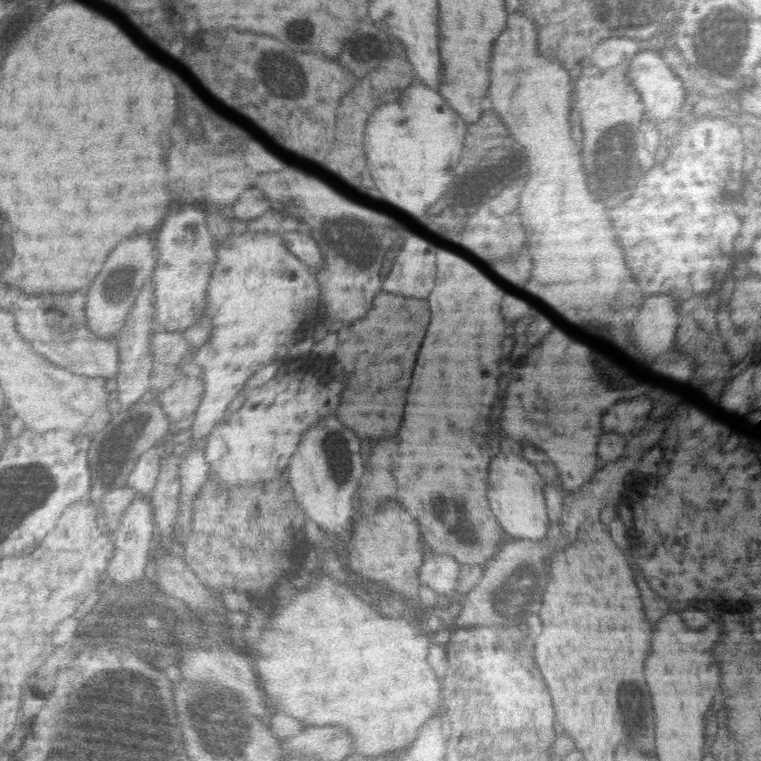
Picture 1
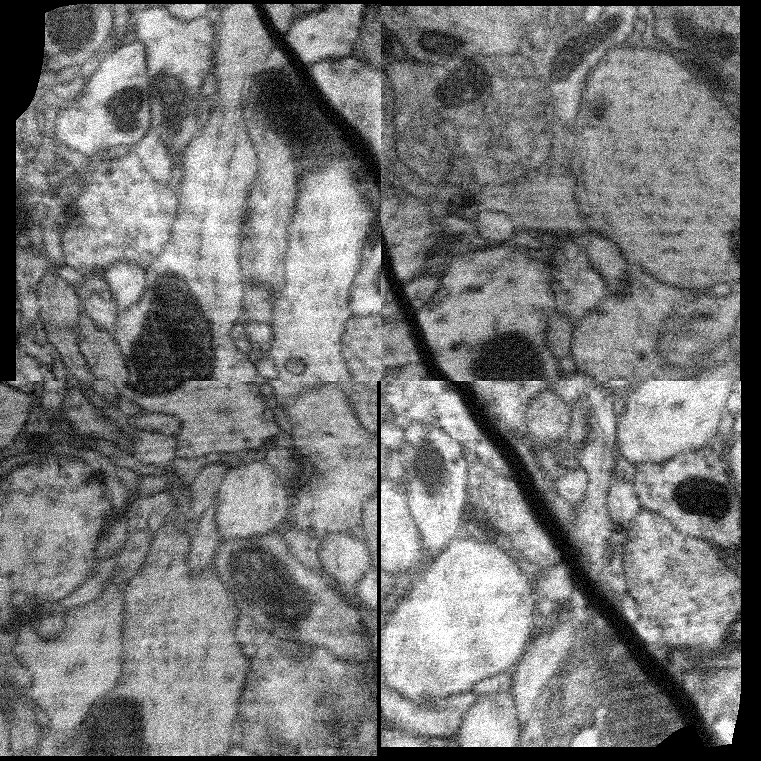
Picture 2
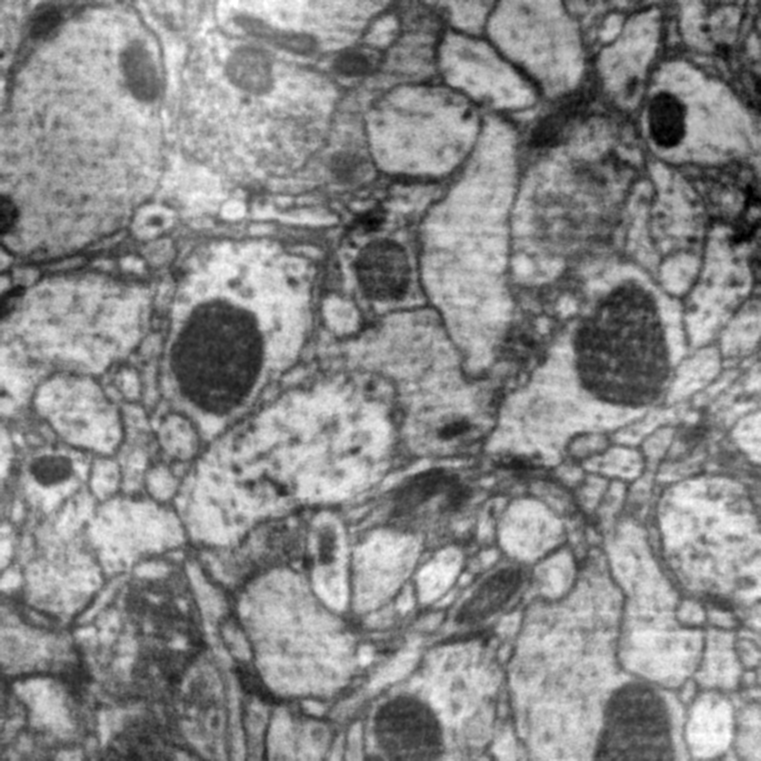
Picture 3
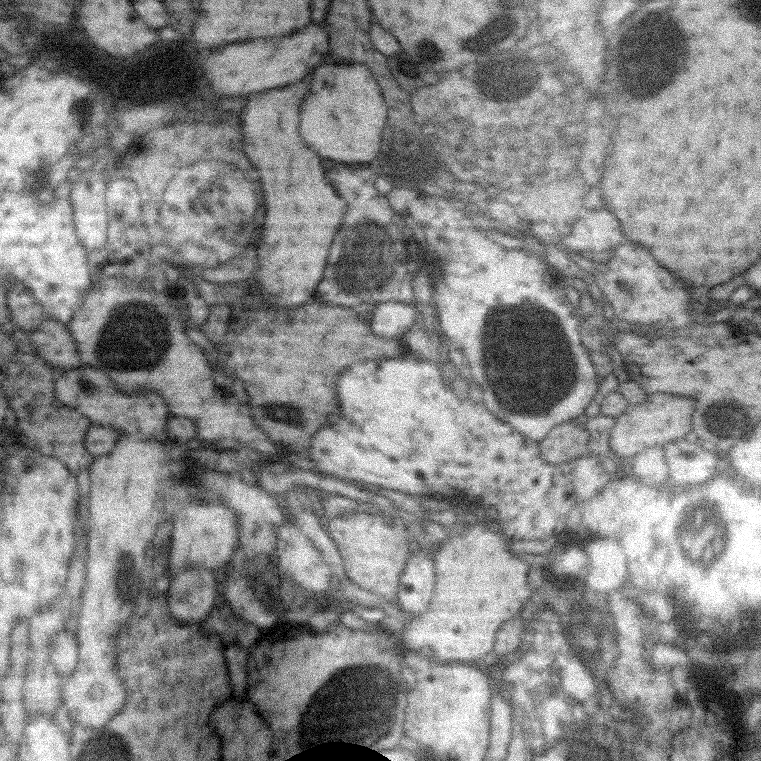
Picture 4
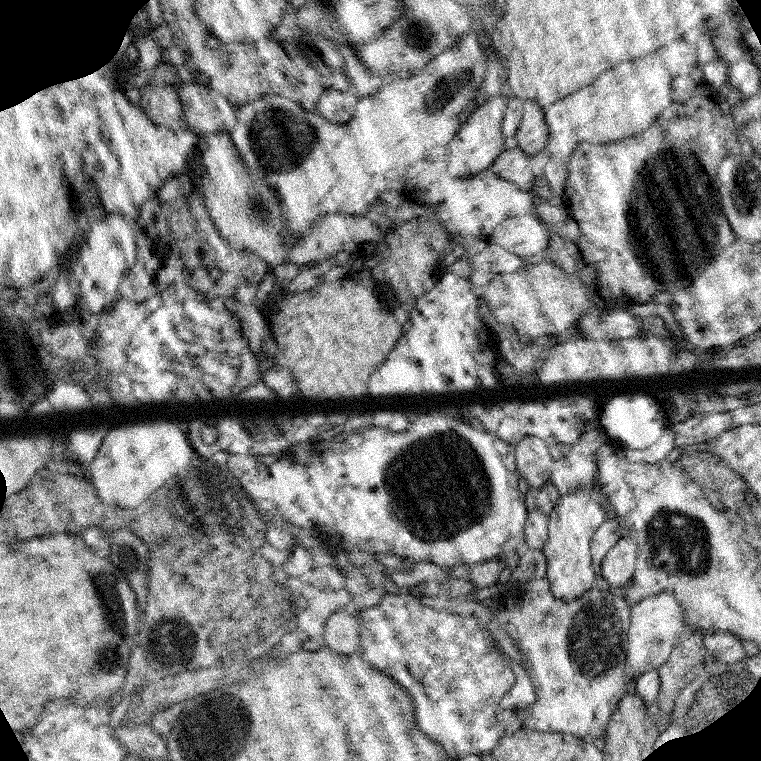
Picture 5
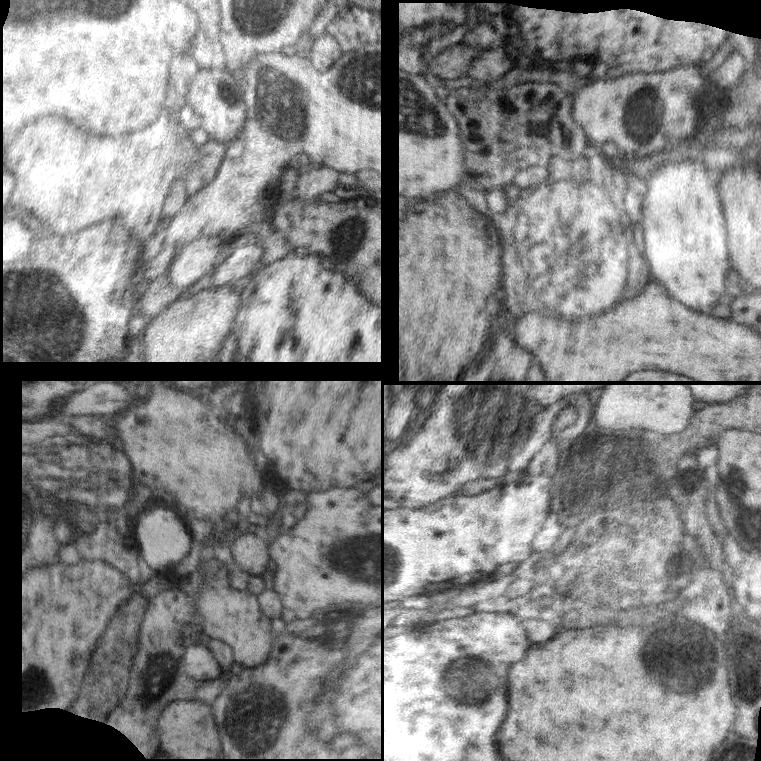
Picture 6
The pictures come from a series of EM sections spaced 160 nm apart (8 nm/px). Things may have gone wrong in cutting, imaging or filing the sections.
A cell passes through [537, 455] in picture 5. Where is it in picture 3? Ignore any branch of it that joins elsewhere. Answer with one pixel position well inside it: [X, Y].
[177, 438]

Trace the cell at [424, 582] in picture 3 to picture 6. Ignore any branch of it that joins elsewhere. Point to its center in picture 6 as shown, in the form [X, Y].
[195, 262]

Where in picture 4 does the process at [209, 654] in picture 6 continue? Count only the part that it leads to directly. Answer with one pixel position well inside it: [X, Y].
[689, 465]

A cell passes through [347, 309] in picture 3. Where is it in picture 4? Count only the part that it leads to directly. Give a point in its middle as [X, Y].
[392, 320]

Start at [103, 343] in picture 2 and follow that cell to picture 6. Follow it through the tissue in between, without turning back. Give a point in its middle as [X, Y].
[455, 62]

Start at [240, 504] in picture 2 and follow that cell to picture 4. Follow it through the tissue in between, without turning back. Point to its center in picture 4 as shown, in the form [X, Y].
[206, 533]

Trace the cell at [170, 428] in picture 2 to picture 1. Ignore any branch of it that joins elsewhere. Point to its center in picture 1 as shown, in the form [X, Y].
[627, 418]

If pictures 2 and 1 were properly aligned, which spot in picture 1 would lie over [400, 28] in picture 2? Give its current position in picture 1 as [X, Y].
[336, 35]

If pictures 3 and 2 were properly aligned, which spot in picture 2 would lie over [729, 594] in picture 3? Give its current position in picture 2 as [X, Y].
[11, 607]

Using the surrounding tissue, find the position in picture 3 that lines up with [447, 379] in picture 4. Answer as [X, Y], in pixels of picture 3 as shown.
[300, 391]

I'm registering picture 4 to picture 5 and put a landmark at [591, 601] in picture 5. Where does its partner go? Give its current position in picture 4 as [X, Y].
[694, 430]

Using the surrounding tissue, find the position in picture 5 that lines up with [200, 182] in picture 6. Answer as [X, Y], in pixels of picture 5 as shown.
[516, 169]

